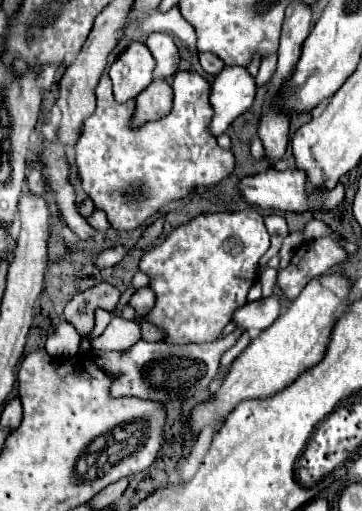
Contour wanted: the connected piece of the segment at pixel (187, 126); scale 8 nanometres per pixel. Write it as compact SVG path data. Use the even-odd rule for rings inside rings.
M178 72L172 82L174 106L172 112L160 120L144 122L138 128L130 128L134 118L134 100L118 104L112 94L112 82L104 74L96 86L96 112L84 120L82 136L76 146L76 166L82 180L84 192L94 200L96 208L104 210L112 228L118 232L136 230L156 212L160 212L170 202L178 202L198 186L216 186L234 170L234 154L216 144L210 132L212 104L210 104L210 84L198 72Z

